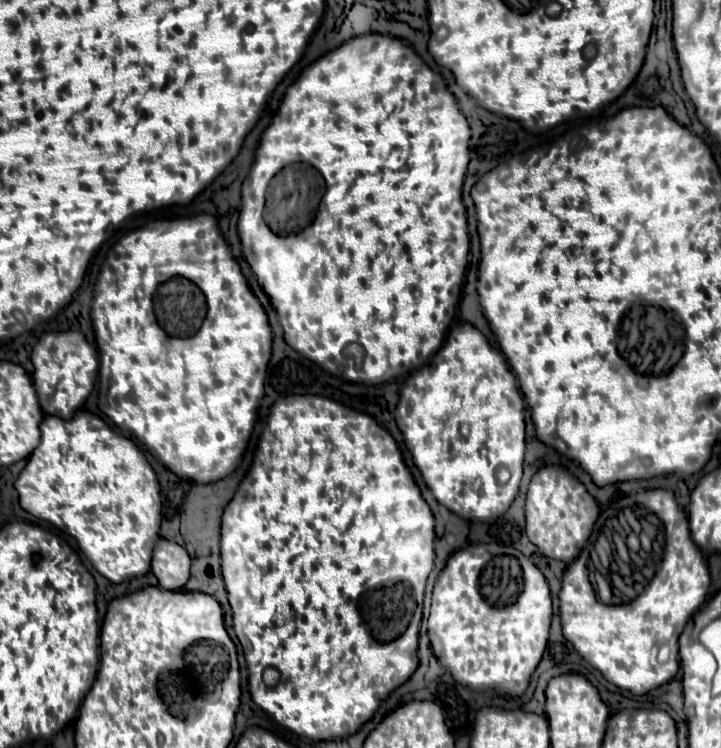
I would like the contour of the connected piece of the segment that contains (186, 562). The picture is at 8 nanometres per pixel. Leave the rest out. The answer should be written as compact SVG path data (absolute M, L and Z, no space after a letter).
M166 538L156 540L152 552L152 572L164 590L182 590L190 578L190 556L188 552Z

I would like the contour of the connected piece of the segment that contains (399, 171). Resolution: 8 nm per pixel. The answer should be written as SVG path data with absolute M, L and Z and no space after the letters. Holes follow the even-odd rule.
M366 34L366 36L354 36L354 40L348 40L346 44L338 46L336 50L324 54L316 62L312 62L300 78L286 90L286 96L282 100L282 106L272 118L272 124L264 130L260 144L256 148L256 158L252 164L250 174L246 176L242 184L242 210L238 218L238 234L242 242L244 258L248 260L250 268L254 270L258 282L270 296L272 306L278 312L280 324L284 328L284 340L302 356L322 366L326 372L344 378L348 382L364 382L364 384L384 384L388 380L394 380L402 374L410 374L418 368L422 368L428 358L442 346L442 340L446 338L448 326L454 318L454 308L460 298L466 264L468 264L468 252L470 252L470 238L468 238L468 226L466 226L466 208L462 204L462 184L464 174L470 162L468 154L468 140L470 140L470 128L464 118L464 114L458 110L458 102L452 96L452 92L442 84L438 84L438 76L424 64L424 60L410 48L406 42L394 38L394 36L378 36L378 34ZM294 162L308 162L312 164L326 180L326 194L318 206L314 222L304 228L298 234L292 236L276 236L262 220L262 212L265 207L265 194L268 188L268 180L279 172L284 166Z

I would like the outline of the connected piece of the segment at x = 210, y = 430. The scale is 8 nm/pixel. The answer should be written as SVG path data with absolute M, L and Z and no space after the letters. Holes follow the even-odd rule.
M198 214L198 216L188 216L188 218L172 218L172 220L158 220L152 222L148 226L142 226L130 234L126 234L114 248L112 252L118 254L110 254L108 262L106 262L106 270L100 274L98 282L96 282L96 292L94 292L94 304L92 304L92 324L94 324L94 334L96 334L96 346L98 346L99 354L99 385L106 387L102 390L103 404L99 404L99 408L118 428L122 430L130 430L168 470L172 470L176 476L180 478L188 478L200 484L208 484L208 482L216 482L226 478L236 466L238 460L242 458L248 438L252 434L254 428L254 418L256 418L256 408L260 404L260 398L264 396L264 378L266 378L266 366L270 360L270 352L272 352L272 330L268 326L268 318L266 312L262 308L262 304L258 302L258 298L250 292L246 278L242 276L242 270L238 266L238 262L234 260L226 240L222 238L222 234L218 232L216 226L216 218L212 214ZM174 272L182 272L182 276L190 276L190 280L194 280L198 284L198 288L202 288L202 292L206 292L206 302L210 304L210 312L206 314L206 324L202 326L202 332L198 332L198 336L194 336L194 340L170 340L170 336L166 336L166 332L162 332L162 328L158 328L158 324L154 324L154 320L150 320L150 296L154 294L154 284L158 284L158 280L166 280L166 276L174 276Z

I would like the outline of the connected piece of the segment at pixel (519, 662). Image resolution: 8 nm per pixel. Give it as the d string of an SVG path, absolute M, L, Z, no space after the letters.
M470 544L466 548L456 550L448 558L444 570L440 572L440 576L436 580L436 586L434 586L434 592L432 592L432 612L430 612L430 618L428 618L428 636L430 636L432 652L436 654L436 658L440 660L440 664L452 672L452 676L454 676L456 682L460 682L464 686L470 686L474 690L490 688L490 690L498 690L502 694L520 696L528 688L530 676L536 670L536 666L538 666L538 662L540 662L540 658L542 658L542 654L546 650L548 630L550 630L550 618L552 618L552 598L550 598L548 582L546 582L544 574L532 564L530 558L526 558L514 546L502 546L502 544Z

